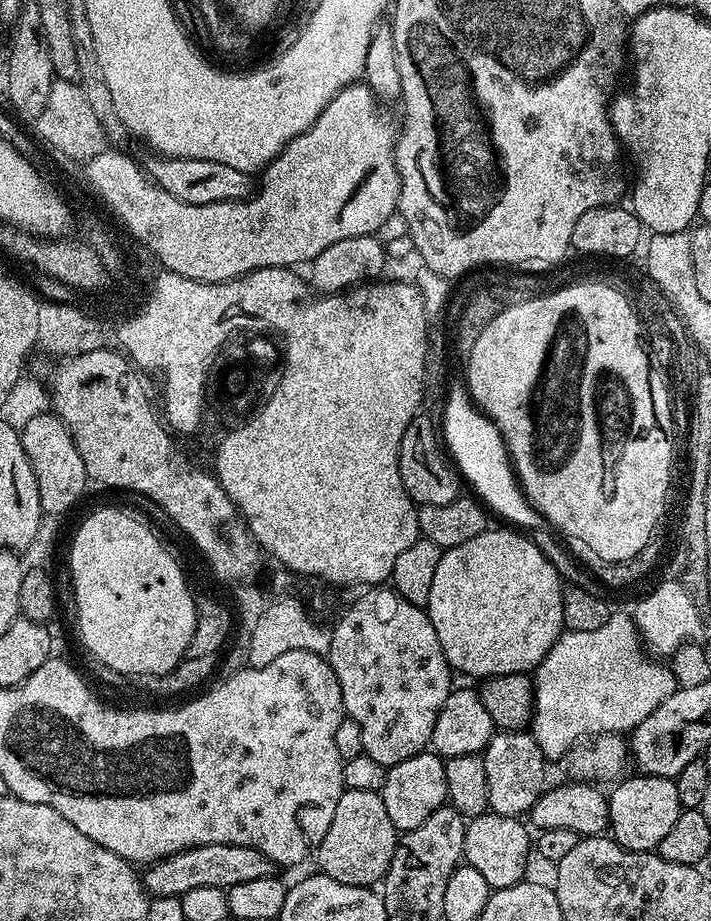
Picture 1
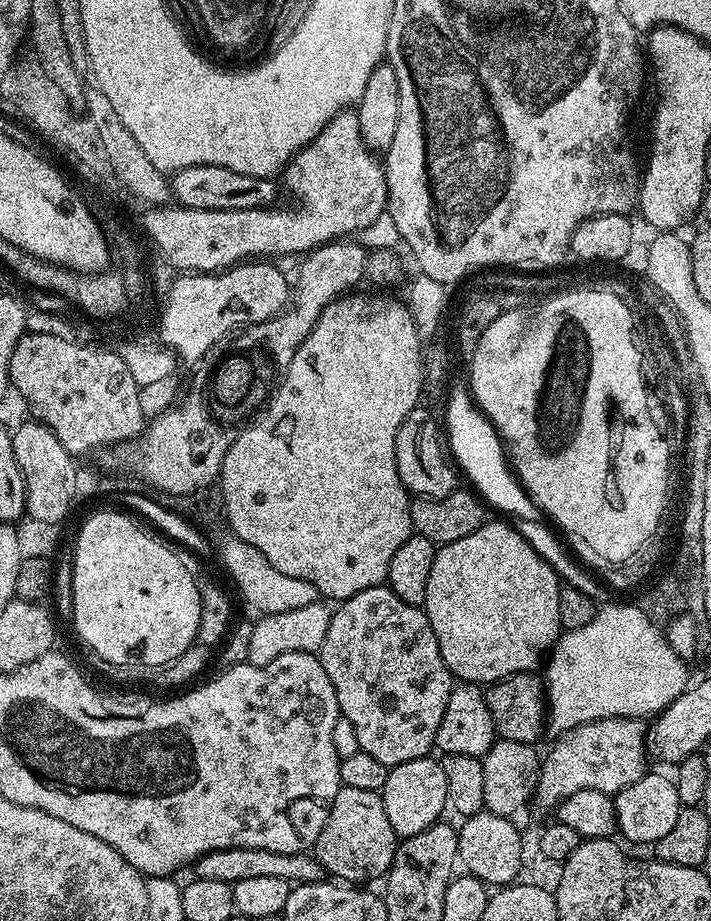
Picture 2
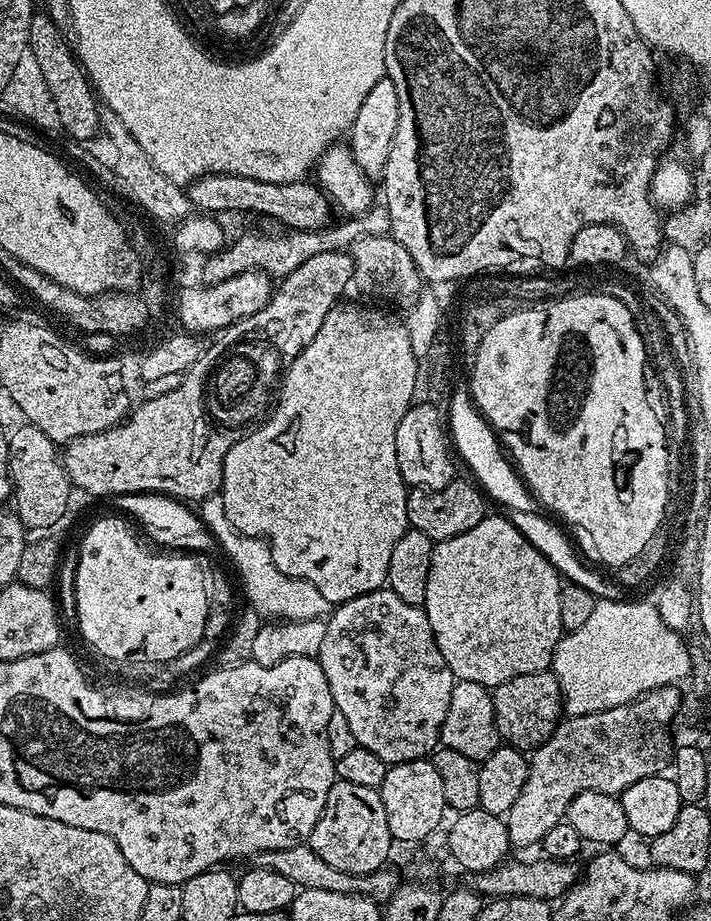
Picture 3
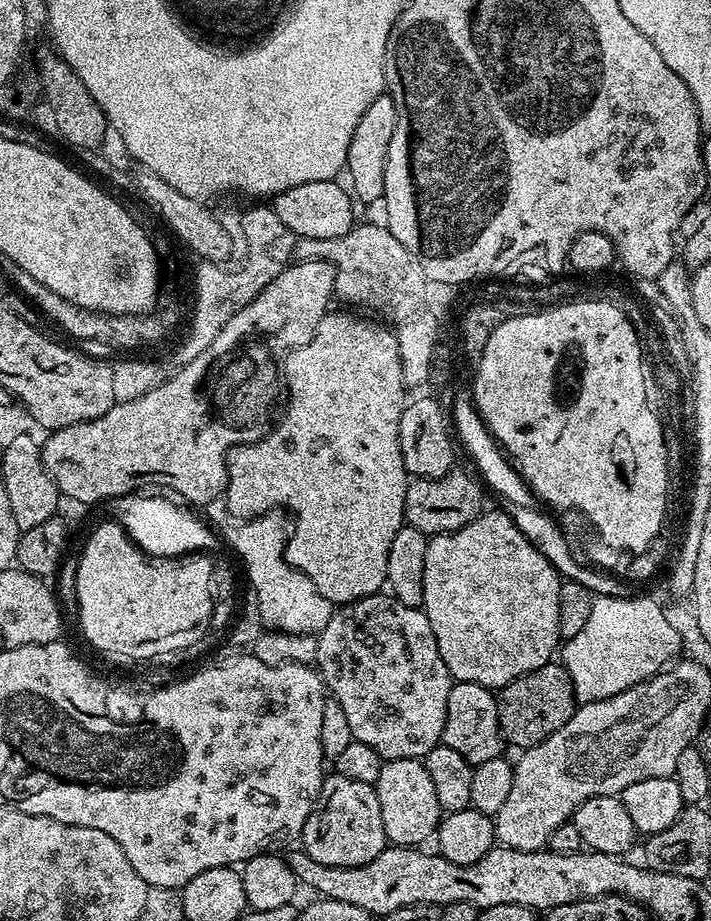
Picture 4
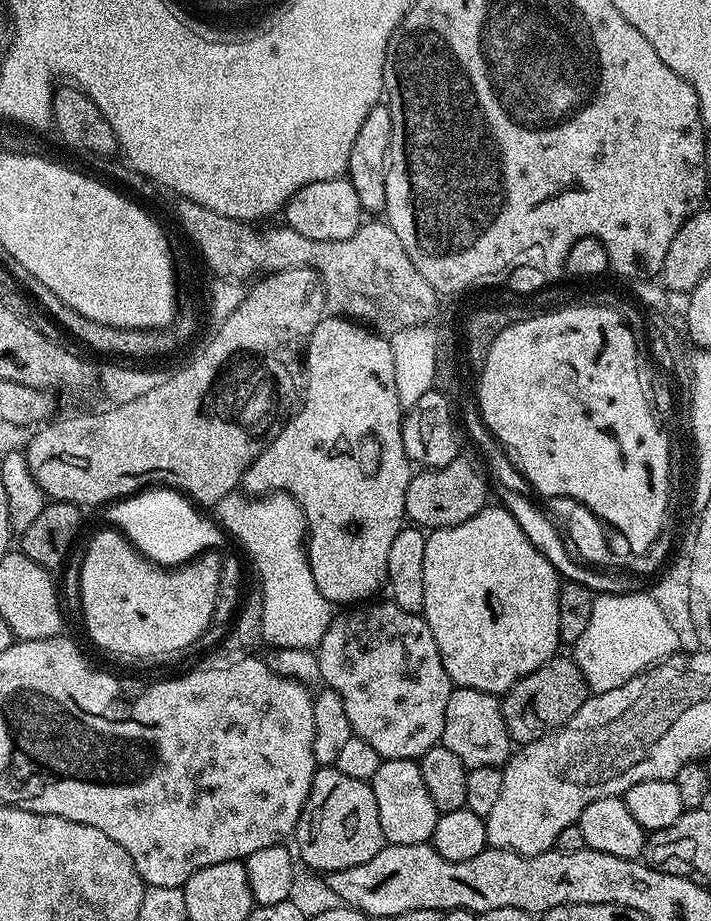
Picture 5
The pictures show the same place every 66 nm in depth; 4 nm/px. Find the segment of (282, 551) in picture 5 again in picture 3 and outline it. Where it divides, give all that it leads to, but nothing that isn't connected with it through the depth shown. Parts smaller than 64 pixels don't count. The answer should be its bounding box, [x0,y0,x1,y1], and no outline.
[198,494,330,622]

